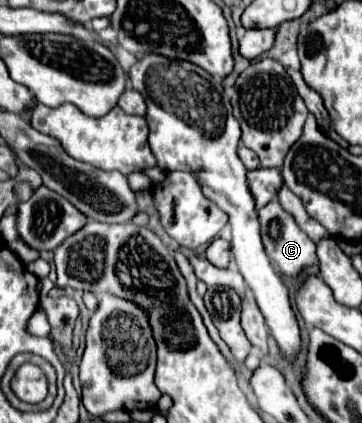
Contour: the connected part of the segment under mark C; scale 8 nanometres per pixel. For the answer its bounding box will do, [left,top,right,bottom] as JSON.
[258,197,316,277]

